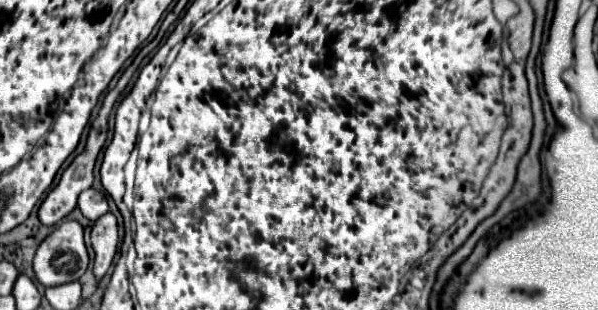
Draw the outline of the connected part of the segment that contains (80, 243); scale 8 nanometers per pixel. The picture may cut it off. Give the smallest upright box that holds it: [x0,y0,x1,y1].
[34,219,88,287]

